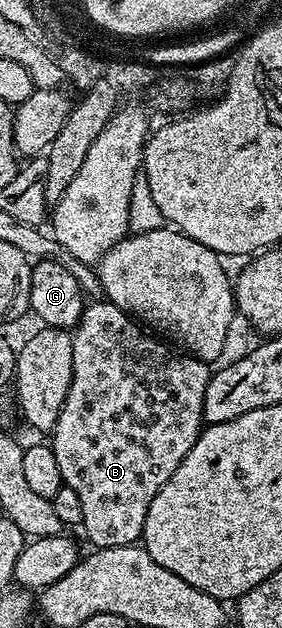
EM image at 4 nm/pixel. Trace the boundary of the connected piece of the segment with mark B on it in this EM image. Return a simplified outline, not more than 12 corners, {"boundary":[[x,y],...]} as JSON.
{"boundary":[[86,303],[51,433],[94,549],[137,544],[211,368]]}

